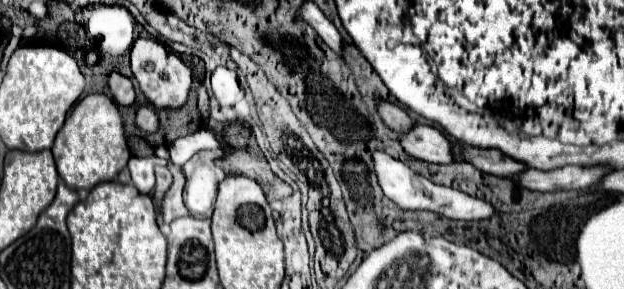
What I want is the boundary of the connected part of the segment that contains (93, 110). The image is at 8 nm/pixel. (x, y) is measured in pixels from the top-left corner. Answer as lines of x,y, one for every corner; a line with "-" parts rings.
105,94
85,96
69,114
51,150
59,176
73,190
91,190
101,182
113,180
131,158
117,104

